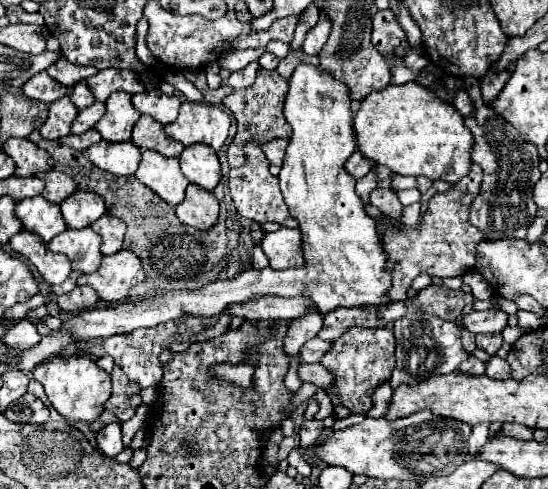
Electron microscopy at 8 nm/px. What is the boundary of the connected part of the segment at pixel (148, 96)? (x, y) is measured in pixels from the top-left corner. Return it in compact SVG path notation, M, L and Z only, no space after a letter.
M158 88L132 96L132 104L140 114L148 114L160 124L170 124L178 116L180 100L176 96L166 96Z

